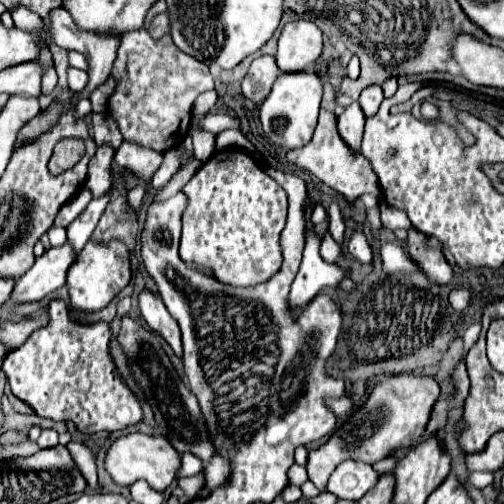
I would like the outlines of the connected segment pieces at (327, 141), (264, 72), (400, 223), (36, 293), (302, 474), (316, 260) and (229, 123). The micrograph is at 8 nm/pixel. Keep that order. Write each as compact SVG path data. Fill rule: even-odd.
M322 109L320 111L320 119L318 119L318 129L314 131L314 137L310 143L306 143L300 149L292 149L286 153L286 159L306 171L310 171L312 175L316 175L322 183L326 183L328 187L336 189L338 193L342 193L350 203L354 203L362 193L374 193L376 197L381 195L380 183L378 183L378 175L372 169L372 163L368 157L364 157L360 151L354 151L346 145L346 141L340 137L338 127L336 127L336 115L332 111Z
M262 55L252 61L248 75L242 81L242 93L244 97L252 99L254 103L262 103L266 95L270 93L270 87L280 73L276 59L272 55Z
M382 203L380 209L382 209L384 227L388 227L388 229L398 229L398 227L402 227L402 229L410 229L410 227L412 227L412 223L410 223L410 219L406 217L404 211L400 211L400 209L396 209L396 207L388 205L388 203ZM386 215L390 215L390 221L386 219Z
M70 243L62 247L50 247L42 257L36 259L30 271L16 279L10 295L12 303L32 303L44 299L48 293L60 289L66 283L66 271L76 259Z
M294 463L294 465L290 467L290 471L288 471L288 479L290 479L292 485L302 485L302 483L308 479L306 467L300 467L300 465Z
M316 232L306 233L306 249L300 271L292 283L288 305L294 309L298 305L308 305L322 287L338 287L350 273L336 263L328 263L320 257L322 235Z
M208 113L202 119L202 127L214 135L226 131L226 129L240 129L240 119L226 115L226 113Z

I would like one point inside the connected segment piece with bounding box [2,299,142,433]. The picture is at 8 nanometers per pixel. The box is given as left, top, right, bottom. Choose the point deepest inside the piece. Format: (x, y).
(64, 371)

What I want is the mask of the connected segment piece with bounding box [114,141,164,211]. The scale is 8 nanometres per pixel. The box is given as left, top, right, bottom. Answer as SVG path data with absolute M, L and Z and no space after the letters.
M122 141L122 145L116 149L114 161L122 167L132 169L132 173L138 179L138 185L128 191L128 199L130 199L132 207L136 207L136 211L138 211L142 197L144 197L144 191L146 191L152 175L156 173L156 169L162 165L164 155L156 153L154 149L144 149L144 147L138 147L134 143Z

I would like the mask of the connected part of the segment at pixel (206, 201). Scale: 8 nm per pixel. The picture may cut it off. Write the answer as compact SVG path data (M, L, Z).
M232 147L214 153L214 157L198 169L198 173L182 187L182 191L188 195L188 207L182 215L184 227L180 239L180 257L188 267L210 271L218 281L234 287L258 285L268 281L280 269L282 251L278 239L286 225L288 195L248 153Z

